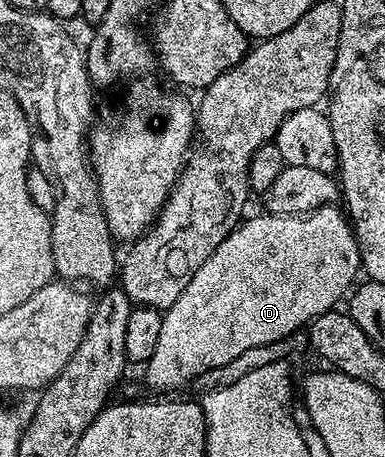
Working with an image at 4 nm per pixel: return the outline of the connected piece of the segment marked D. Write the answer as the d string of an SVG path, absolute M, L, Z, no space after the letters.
M337 206L317 208L314 212L306 212L304 216L260 214L261 216L251 217L252 215L250 215L244 222L238 224L237 229L230 236L223 238L223 242L219 242L219 246L211 254L211 258L207 258L207 262L203 262L203 266L199 266L199 270L195 270L195 278L191 278L191 282L187 282L187 290L183 290L183 294L179 294L179 298L175 298L175 302L170 308L164 309L163 326L159 330L159 343L155 346L155 354L143 368L146 382L157 391L154 393L176 393L173 392L176 388L181 388L184 384L192 385L194 378L199 374L203 374L207 370L215 370L215 366L224 366L225 363L234 360L238 354L252 350L254 346L267 346L271 342L284 340L285 337L302 331L316 316L330 311L336 305L333 303L341 295L344 297L354 287L355 281L358 279L358 277L356 278L357 272L359 276L362 271L361 250L357 245L357 236L353 232L348 215L340 207L338 208Z

